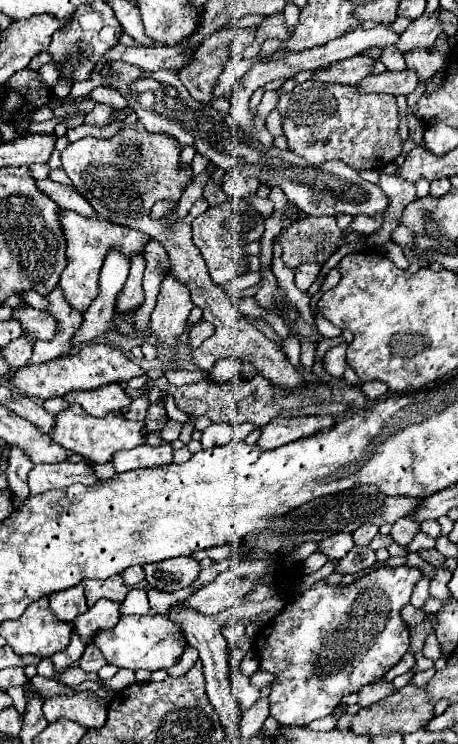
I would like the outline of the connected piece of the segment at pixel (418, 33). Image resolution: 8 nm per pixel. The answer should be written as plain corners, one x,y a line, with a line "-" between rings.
436,13
432,17
422,15
422,17
414,19
408,25
408,29
400,35
396,49
400,53
408,53
412,49
430,49
440,33
442,33
442,25
440,25

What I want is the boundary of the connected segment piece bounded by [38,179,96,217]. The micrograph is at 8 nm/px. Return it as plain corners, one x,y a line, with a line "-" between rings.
44,179
44,181
38,181
38,187
50,195
50,199
54,199
62,209
70,209
70,211
76,211
84,217
96,217
96,211
92,211
92,205
78,193
74,191
72,187
66,187
66,185
60,185
60,183
54,183
50,179

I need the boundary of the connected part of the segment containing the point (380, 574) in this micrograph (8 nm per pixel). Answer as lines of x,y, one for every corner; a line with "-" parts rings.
404,565
404,567
380,567
368,575
364,575
362,579
354,581
352,585
328,585
324,579
316,581
312,587
308,587
306,591
302,591
300,595
294,595
288,605
260,631
258,639
256,639
256,651
258,651
258,657
260,657
260,671
268,671
268,673
274,673
276,679
272,681
270,685
270,715
284,727
302,727
302,725
308,725
312,723
314,719
320,719
320,717
326,717
326,715
332,715
334,707
340,703
340,699
344,695
350,695
350,693
356,693
362,685
366,683
376,683
380,681
398,661
400,657
408,651
410,647
410,639
408,639
408,625
402,621
400,617
400,611
402,607
410,601
410,595
412,595
412,589
414,585
418,583
418,579
422,577
422,571
418,567
410,567
410,565

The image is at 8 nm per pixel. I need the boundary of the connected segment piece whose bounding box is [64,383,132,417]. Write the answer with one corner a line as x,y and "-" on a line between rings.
108,385
100,387
96,391
72,391
64,395
68,403
80,405
88,415
92,417
104,417
112,411
120,411
122,407
128,407
132,399
122,391
120,385

